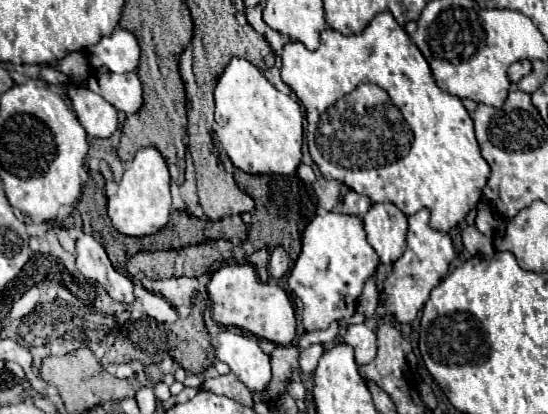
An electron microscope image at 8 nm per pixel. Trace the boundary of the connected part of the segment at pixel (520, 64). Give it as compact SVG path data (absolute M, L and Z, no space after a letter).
M522 59L522 61L516 61L514 65L510 65L510 69L508 69L508 79L512 81L512 83L518 83L524 75L528 75L532 71L532 61L528 61L528 59Z

